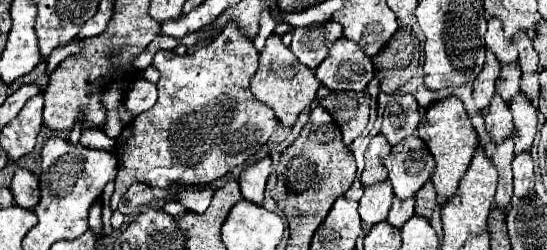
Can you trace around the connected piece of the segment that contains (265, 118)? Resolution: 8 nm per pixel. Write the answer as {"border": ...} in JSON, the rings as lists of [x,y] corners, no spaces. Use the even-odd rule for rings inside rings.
{"border":[[[228,23],[218,37],[194,53],[178,55],[174,51],[156,51],[152,67],[160,71],[156,83],[158,101],[152,109],[140,113],[132,123],[128,123],[116,139],[114,151],[118,157],[118,175],[116,191],[110,199],[112,209],[118,207],[120,197],[136,181],[168,189],[172,185],[210,185],[212,181],[226,177],[260,151],[278,123],[274,111],[268,105],[258,103],[250,93],[250,79],[258,67],[258,51],[250,39],[244,39],[244,35],[236,31],[236,23]]]}

